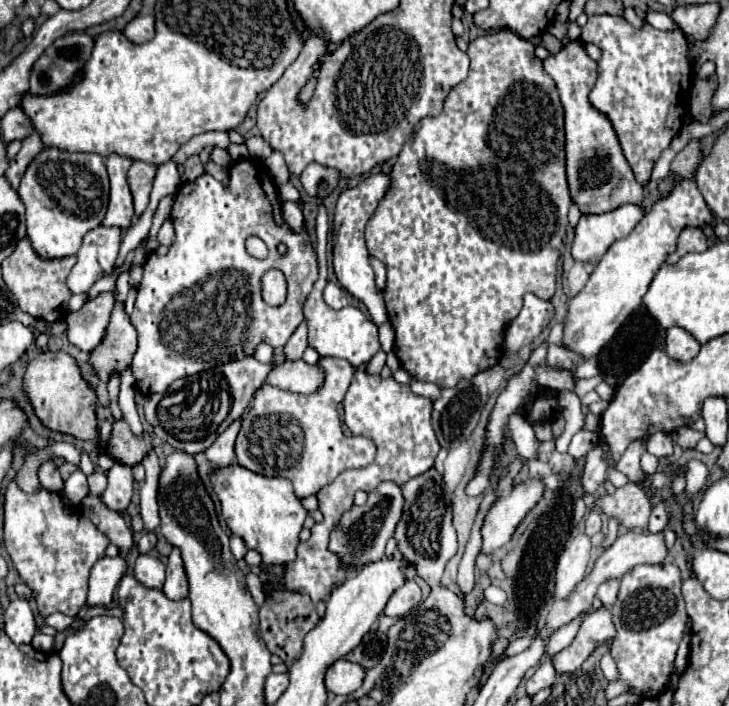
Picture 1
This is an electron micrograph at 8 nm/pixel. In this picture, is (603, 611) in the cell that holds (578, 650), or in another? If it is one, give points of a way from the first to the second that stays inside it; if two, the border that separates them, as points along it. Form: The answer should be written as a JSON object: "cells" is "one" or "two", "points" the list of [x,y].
{"cells":"one","points":[[587,632]]}

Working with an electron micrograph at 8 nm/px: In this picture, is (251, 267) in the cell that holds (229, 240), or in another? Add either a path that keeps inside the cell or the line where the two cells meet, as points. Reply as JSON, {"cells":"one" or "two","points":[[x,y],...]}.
{"cells":"one","points":[[236,251]]}

